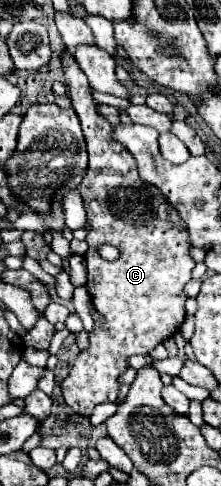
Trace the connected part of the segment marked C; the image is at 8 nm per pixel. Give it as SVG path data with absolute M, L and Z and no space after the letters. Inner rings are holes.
M64 52L62 56L62 66L64 66L64 76L68 82L70 90L70 100L72 108L76 110L84 138L88 144L88 168L78 184L80 196L84 198L84 208L86 208L86 228L88 236L86 242L90 250L86 252L86 266L88 266L88 292L92 296L92 304L98 310L98 314L104 318L102 324L94 324L94 330L90 332L90 346L82 350L68 372L68 376L62 382L62 396L66 404L80 416L90 416L96 404L102 402L116 402L118 392L120 392L120 376L122 372L128 370L128 358L134 354L150 354L158 344L162 344L166 338L178 332L182 320L184 320L184 302L186 302L186 292L184 284L192 278L192 270L196 262L190 256L190 238L186 236L186 226L182 224L182 218L178 212L174 212L168 204L162 192L158 194L152 186L146 186L136 170L134 158L126 148L116 144L110 138L112 124L102 118L96 110L96 102L90 94L90 84L86 74L78 68L76 60L70 56L70 52ZM102 242L110 242L120 248L122 256L116 262L106 262L96 254L96 246Z

